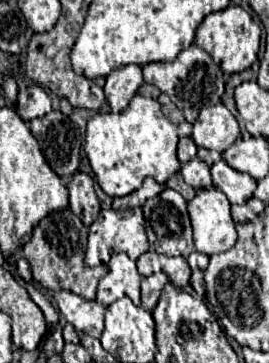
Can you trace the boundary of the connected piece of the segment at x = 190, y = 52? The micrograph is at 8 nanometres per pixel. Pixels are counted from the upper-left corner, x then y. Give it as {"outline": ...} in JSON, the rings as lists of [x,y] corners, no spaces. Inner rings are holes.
{"outline":[[[197,45],[183,49],[177,55],[177,59],[171,63],[149,63],[149,65],[145,65],[143,77],[147,83],[155,85],[161,93],[167,93],[169,99],[179,109],[213,107],[217,103],[221,103],[221,95],[225,93],[225,77],[223,77],[221,67],[211,59],[209,53],[199,49]]]}

